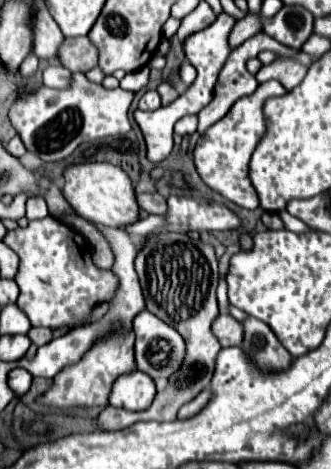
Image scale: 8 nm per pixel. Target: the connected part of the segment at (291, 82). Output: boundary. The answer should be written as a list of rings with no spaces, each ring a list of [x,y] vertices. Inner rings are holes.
[[[242,43],[238,49],[248,47],[248,45],[252,45],[254,49],[258,49],[258,53],[264,51],[264,49],[270,49],[270,51],[278,53],[278,59],[276,59],[274,63],[264,65],[264,67],[256,73],[256,81],[258,81],[258,83],[266,83],[266,81],[270,81],[270,79],[276,79],[276,81],[280,81],[288,91],[292,91],[292,89],[304,79],[306,67],[294,61],[294,55],[299,53],[299,50],[284,47],[284,45],[280,45],[280,43]]]

